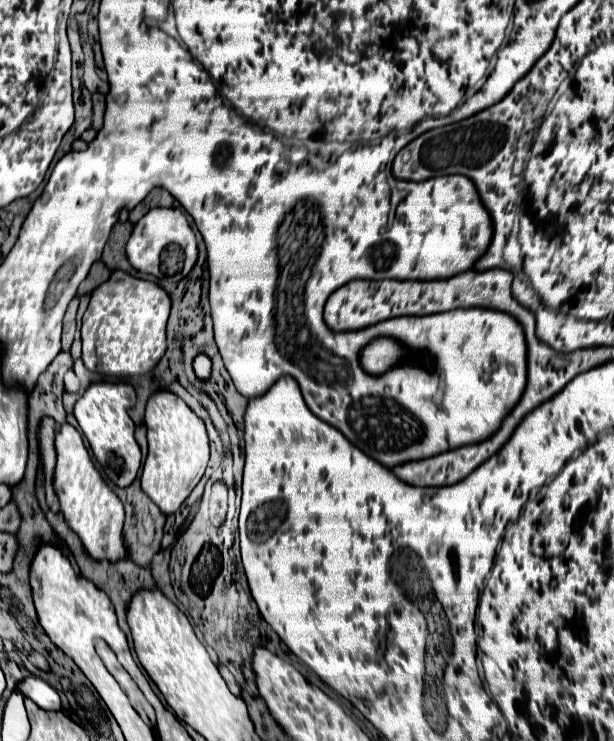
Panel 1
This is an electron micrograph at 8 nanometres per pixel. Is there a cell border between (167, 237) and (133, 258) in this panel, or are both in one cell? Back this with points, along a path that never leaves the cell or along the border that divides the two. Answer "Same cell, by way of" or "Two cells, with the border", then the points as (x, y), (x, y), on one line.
Same cell, by way of (152, 234)

